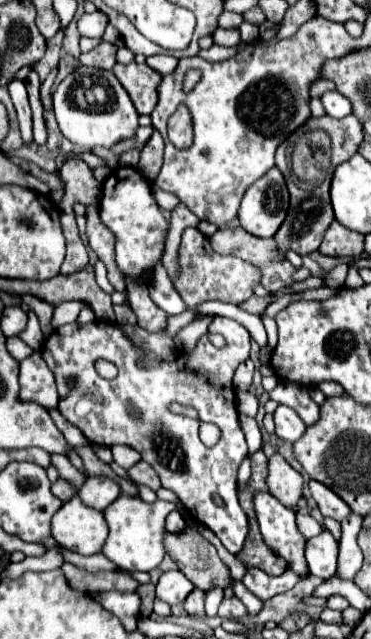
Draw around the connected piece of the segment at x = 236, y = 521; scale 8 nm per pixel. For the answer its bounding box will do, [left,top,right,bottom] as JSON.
[40,317,250,553]

